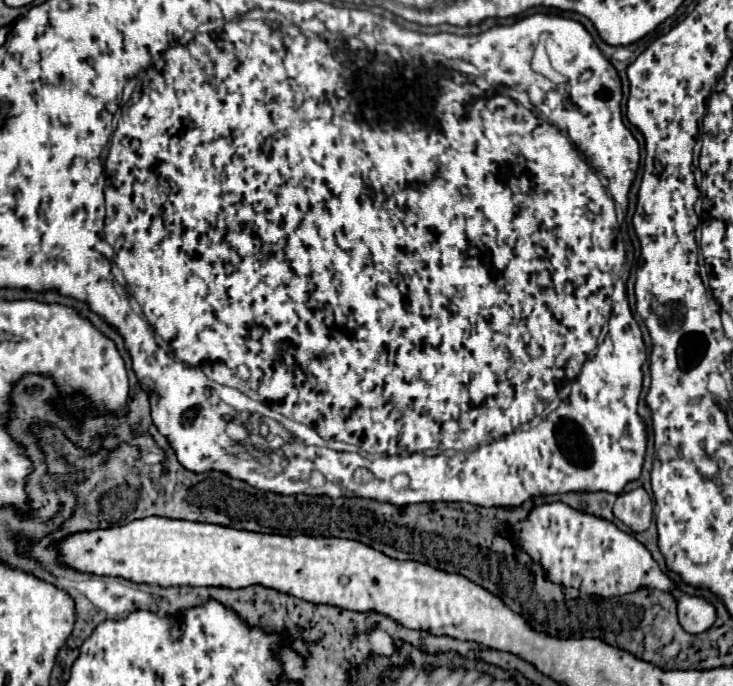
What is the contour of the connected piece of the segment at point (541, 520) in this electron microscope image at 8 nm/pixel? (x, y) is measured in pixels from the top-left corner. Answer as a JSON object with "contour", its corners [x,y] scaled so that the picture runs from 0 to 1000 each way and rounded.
{"contour":[[[767,732],[729,741],[726,749],[698,773],[698,790],[709,790],[737,825],[748,831],[753,848],[783,854],[799,866],[824,872],[846,869],[868,860],[868,854],[889,854],[917,866],[925,878],[925,907],[941,924],[958,924],[977,907],[977,886],[960,869],[939,869],[914,845],[887,810],[887,805],[859,778],[843,773],[835,761],[789,746]]]}

